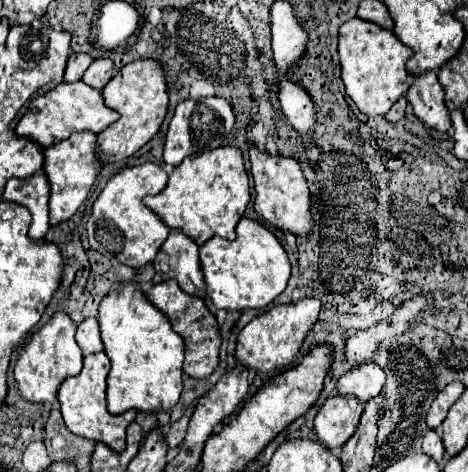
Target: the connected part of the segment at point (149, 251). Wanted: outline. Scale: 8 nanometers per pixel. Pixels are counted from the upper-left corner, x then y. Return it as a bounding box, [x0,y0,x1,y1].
[87,162,169,268]

